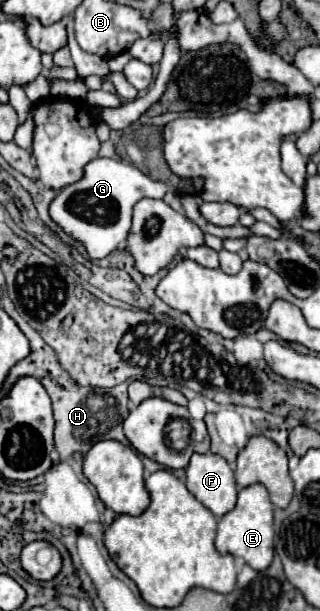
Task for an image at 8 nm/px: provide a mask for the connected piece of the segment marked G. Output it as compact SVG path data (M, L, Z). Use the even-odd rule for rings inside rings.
M94 158L78 182L64 186L50 202L50 218L76 242L84 244L90 260L106 258L126 242L132 208L140 198L164 198L166 184L150 180L136 166L116 158Z

